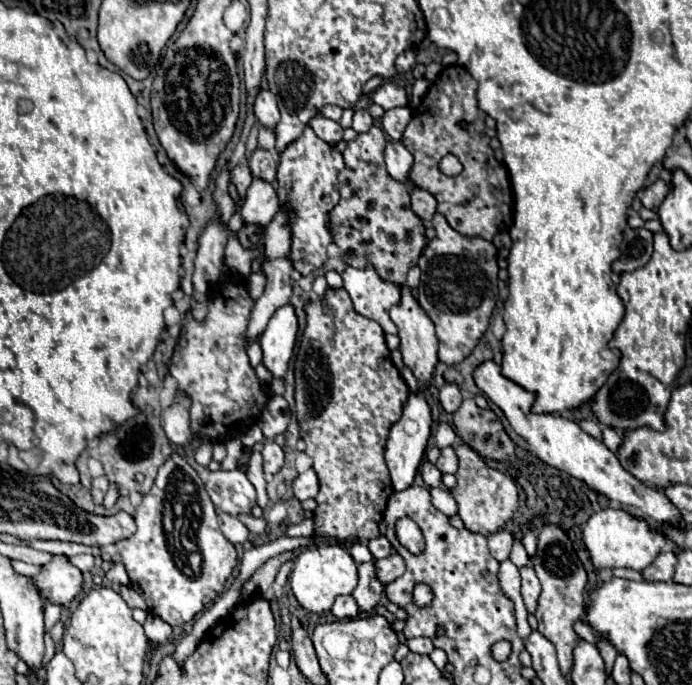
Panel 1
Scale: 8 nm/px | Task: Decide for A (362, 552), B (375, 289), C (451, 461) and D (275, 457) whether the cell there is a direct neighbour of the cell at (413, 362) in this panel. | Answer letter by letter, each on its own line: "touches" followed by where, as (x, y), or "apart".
A: apart
B: touches (389, 311)
C: apart
D: apart

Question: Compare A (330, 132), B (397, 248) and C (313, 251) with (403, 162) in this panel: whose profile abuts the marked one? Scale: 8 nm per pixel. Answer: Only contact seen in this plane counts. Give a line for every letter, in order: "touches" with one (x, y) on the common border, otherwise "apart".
A: apart
B: touches (387, 169)
C: apart

